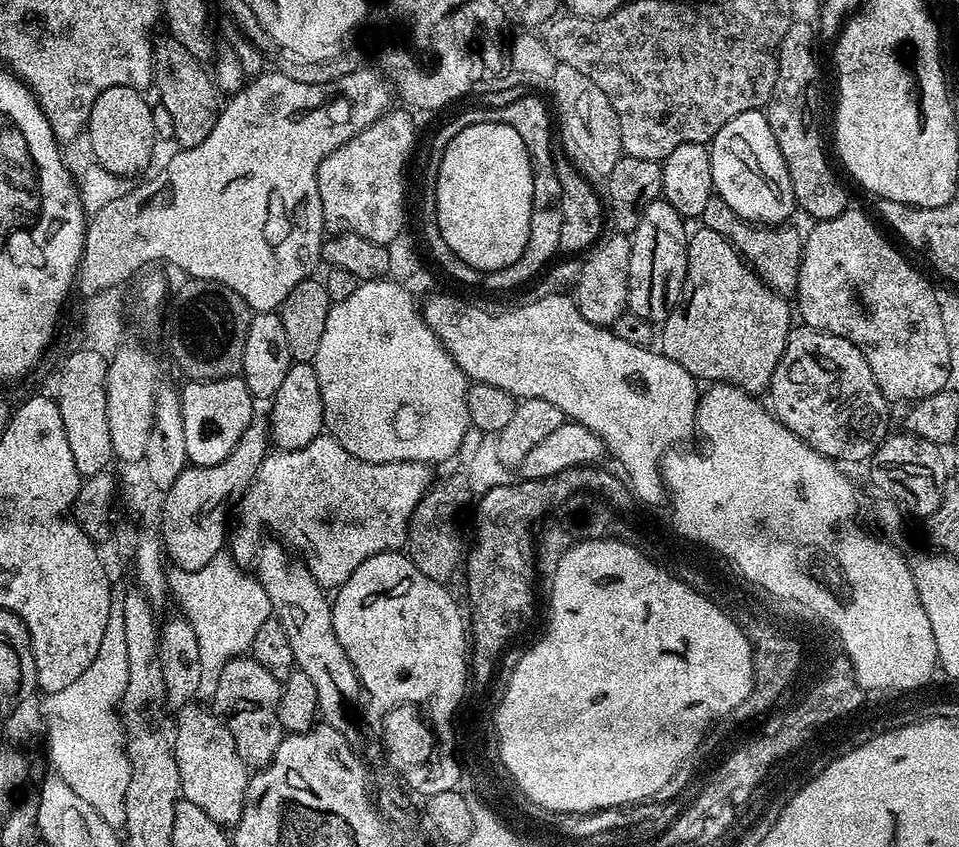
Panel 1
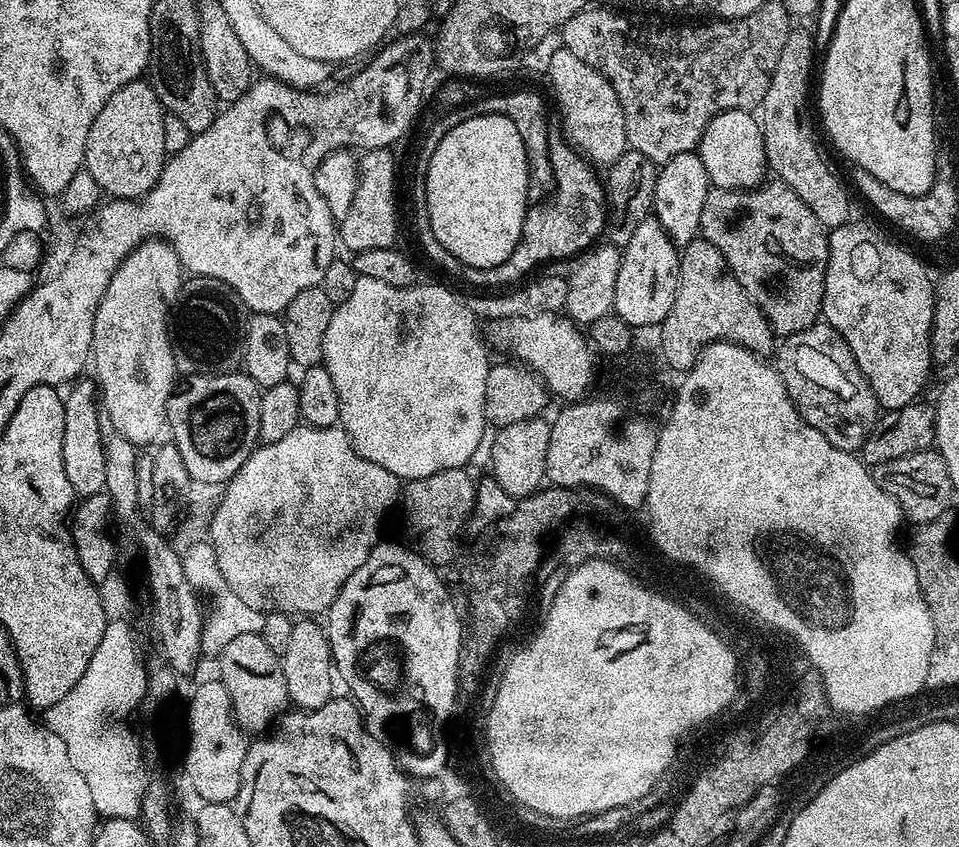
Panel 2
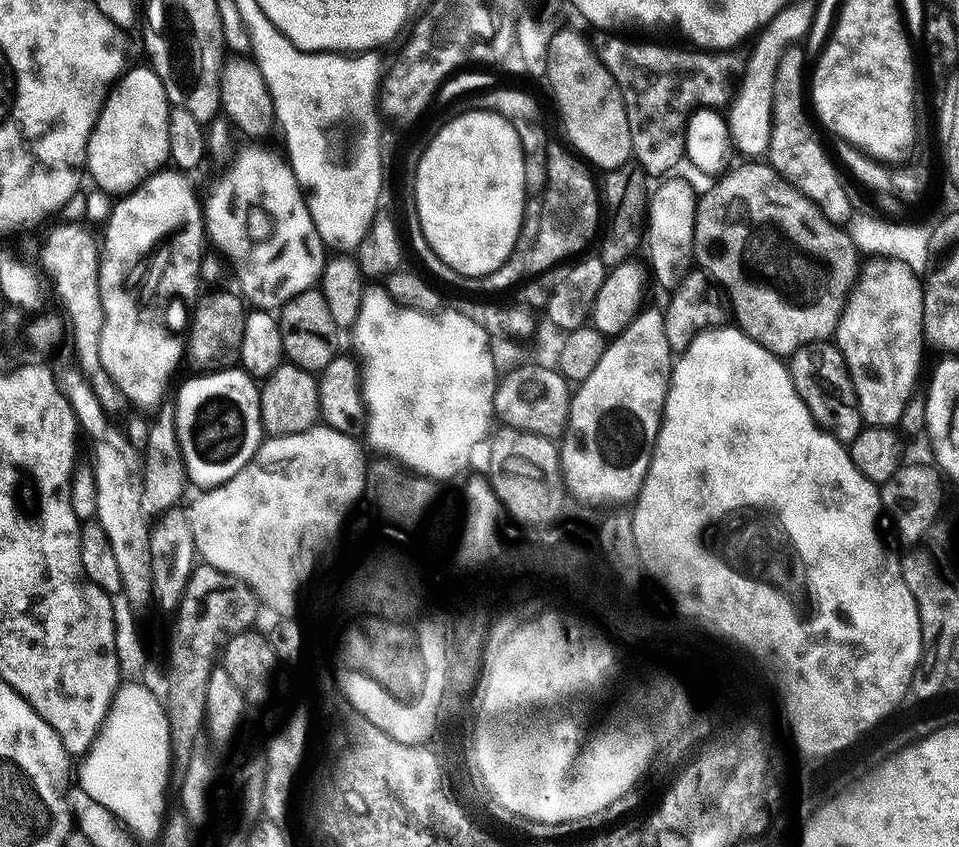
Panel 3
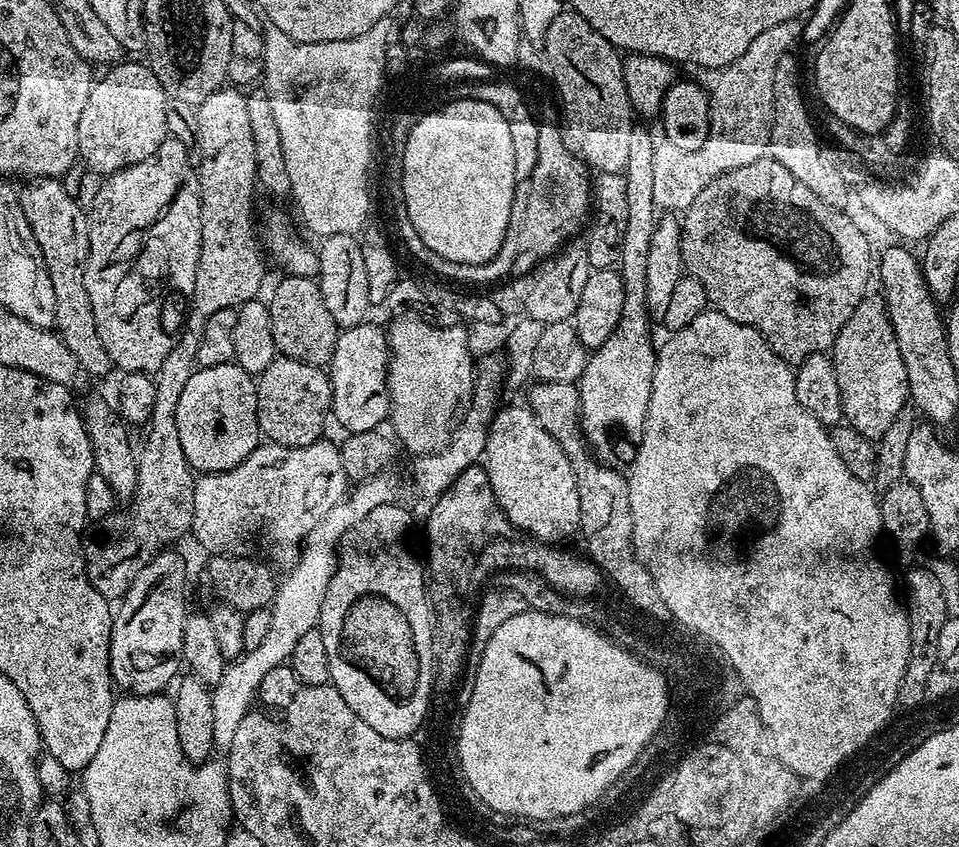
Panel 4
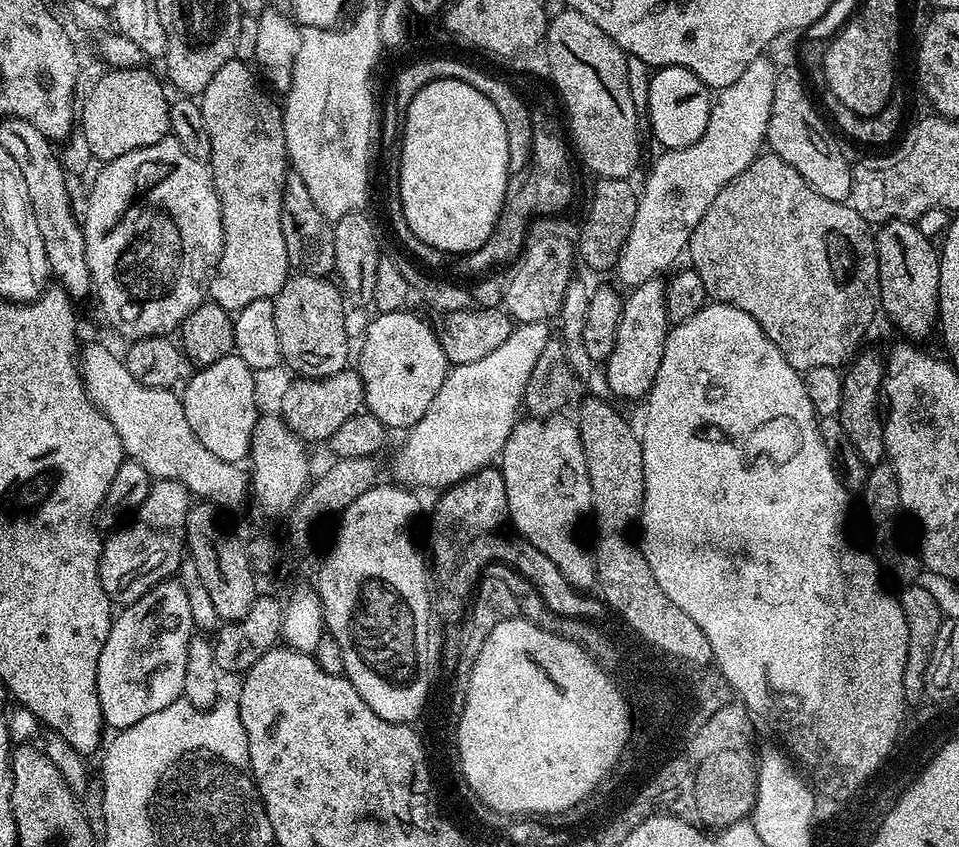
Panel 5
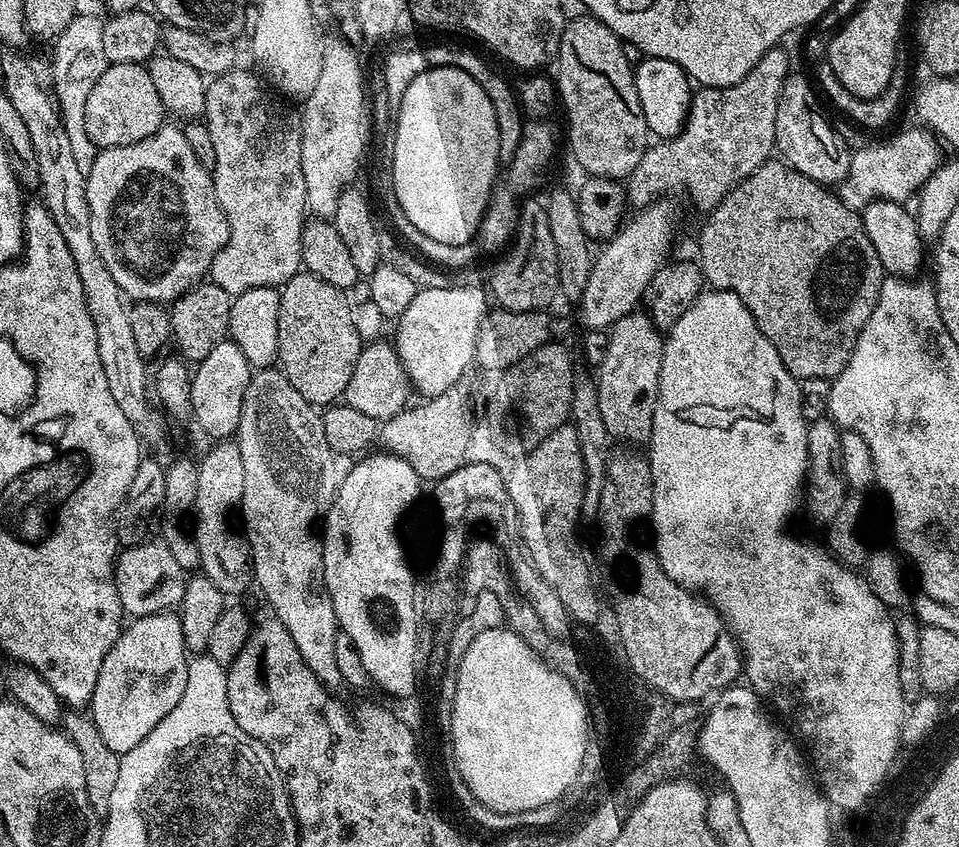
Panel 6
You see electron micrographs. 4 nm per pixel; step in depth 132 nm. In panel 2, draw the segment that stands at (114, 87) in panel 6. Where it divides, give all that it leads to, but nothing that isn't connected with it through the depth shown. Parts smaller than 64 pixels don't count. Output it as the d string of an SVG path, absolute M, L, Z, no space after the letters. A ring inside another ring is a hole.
M144 78L119 88L102 106L102 114L90 126L84 155L84 168L96 180L101 193L117 200L135 200L156 187L166 163L165 111L151 83Z

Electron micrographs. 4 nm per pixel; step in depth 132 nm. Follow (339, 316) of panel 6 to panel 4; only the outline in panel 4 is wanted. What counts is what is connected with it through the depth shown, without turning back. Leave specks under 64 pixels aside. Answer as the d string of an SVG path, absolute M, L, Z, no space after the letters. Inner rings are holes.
M285 275L283 279L268 304L277 349L291 360L301 360L317 366L331 365L338 329L319 283L310 276Z

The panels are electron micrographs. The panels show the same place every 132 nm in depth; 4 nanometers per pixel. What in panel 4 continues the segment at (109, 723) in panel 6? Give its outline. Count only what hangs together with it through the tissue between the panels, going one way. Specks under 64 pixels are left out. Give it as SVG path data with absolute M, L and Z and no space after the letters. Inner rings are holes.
M161 550L140 571L128 595L123 597L124 609L118 612L112 625L110 646L110 670L112 682L121 693L134 696L155 696L163 693L164 687L177 679L176 671L182 668L184 655L184 631L190 615L188 608L188 568L176 550Z

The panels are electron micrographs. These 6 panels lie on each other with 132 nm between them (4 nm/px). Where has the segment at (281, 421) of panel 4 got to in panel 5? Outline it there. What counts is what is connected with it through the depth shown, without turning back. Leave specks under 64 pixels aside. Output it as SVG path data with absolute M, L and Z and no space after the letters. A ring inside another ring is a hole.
M349 366L338 374L330 374L321 380L296 378L293 381L280 400L278 412L288 423L290 430L294 430L294 434L298 434L305 442L327 442L334 430L338 430L342 422L346 422L346 418L355 416L364 408L364 383L355 367Z

